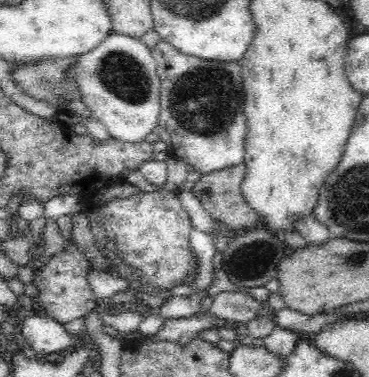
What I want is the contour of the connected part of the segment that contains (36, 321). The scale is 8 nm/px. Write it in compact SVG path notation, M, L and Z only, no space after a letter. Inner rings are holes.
M30 314L21 324L20 341L29 353L37 358L60 352L70 345L71 337L61 323L52 317Z

